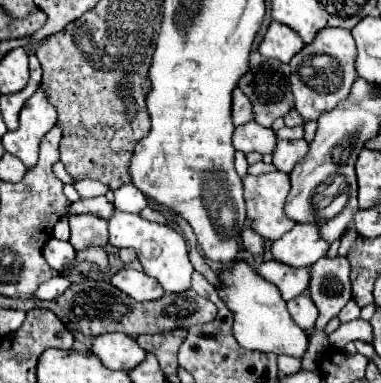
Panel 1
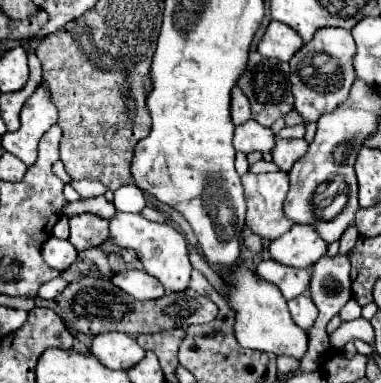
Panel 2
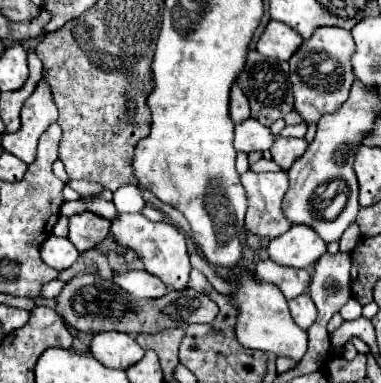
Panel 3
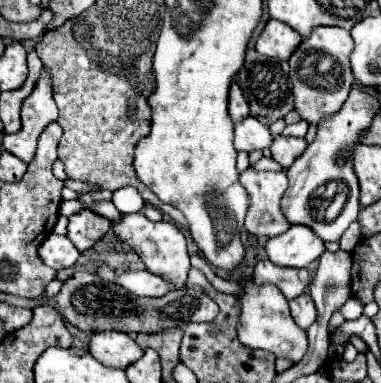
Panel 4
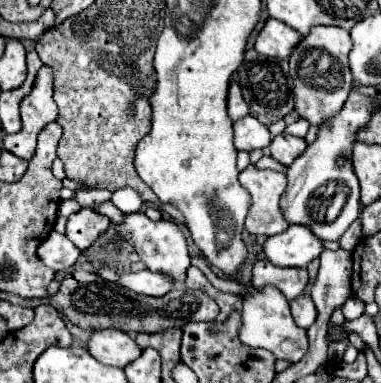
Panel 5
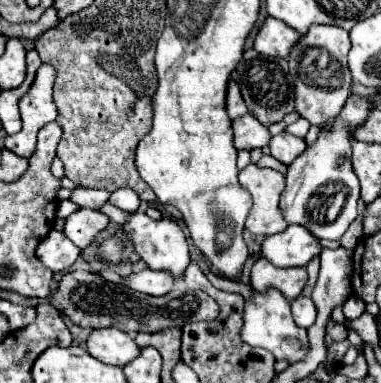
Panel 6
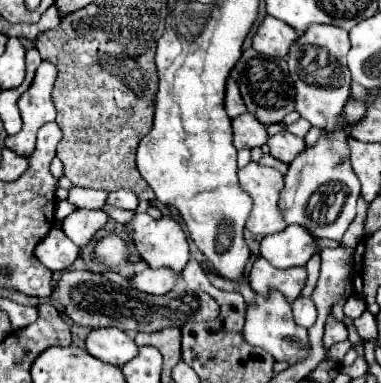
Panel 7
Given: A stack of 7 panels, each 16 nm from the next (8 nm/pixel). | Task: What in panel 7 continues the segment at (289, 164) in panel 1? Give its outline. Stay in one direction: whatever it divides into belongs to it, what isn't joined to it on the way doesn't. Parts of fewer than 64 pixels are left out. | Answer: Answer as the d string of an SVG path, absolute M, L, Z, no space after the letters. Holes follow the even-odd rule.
M282 130L280 134L270 136L268 148L270 148L270 154L272 154L274 158L278 158L280 162L290 164L290 162L306 148L306 144L304 144L302 138L294 136L294 134L286 132L286 130Z

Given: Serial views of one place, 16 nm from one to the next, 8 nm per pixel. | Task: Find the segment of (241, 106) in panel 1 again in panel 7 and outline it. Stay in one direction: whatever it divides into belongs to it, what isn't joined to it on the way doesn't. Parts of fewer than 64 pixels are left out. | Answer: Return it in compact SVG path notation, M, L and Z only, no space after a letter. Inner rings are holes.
M232 78L228 80L228 86L226 86L226 112L228 112L230 118L236 118L236 116L246 114L244 100L242 100L242 96L240 96L238 84L236 84Z

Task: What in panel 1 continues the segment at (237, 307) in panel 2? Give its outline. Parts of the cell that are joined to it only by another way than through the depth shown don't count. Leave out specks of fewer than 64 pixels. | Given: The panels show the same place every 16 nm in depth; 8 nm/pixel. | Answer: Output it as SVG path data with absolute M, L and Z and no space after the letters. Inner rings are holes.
M242 260L232 262L232 266L218 270L220 286L216 288L218 296L226 302L234 316L234 336L240 346L248 350L302 356L308 346L306 332L290 318L286 302L280 298L280 292L274 284L264 280L252 266Z

